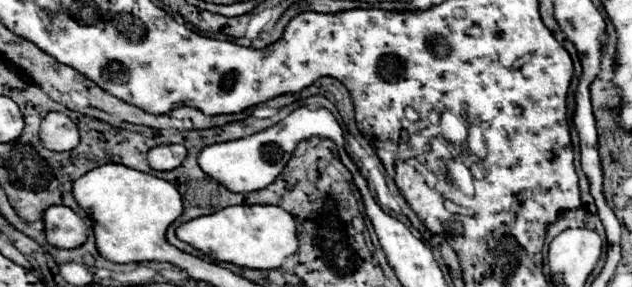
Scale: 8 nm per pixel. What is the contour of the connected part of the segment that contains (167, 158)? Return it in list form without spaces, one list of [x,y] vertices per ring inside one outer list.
[[[157,145],[147,153],[147,161],[155,171],[177,169],[187,155],[183,145]]]

